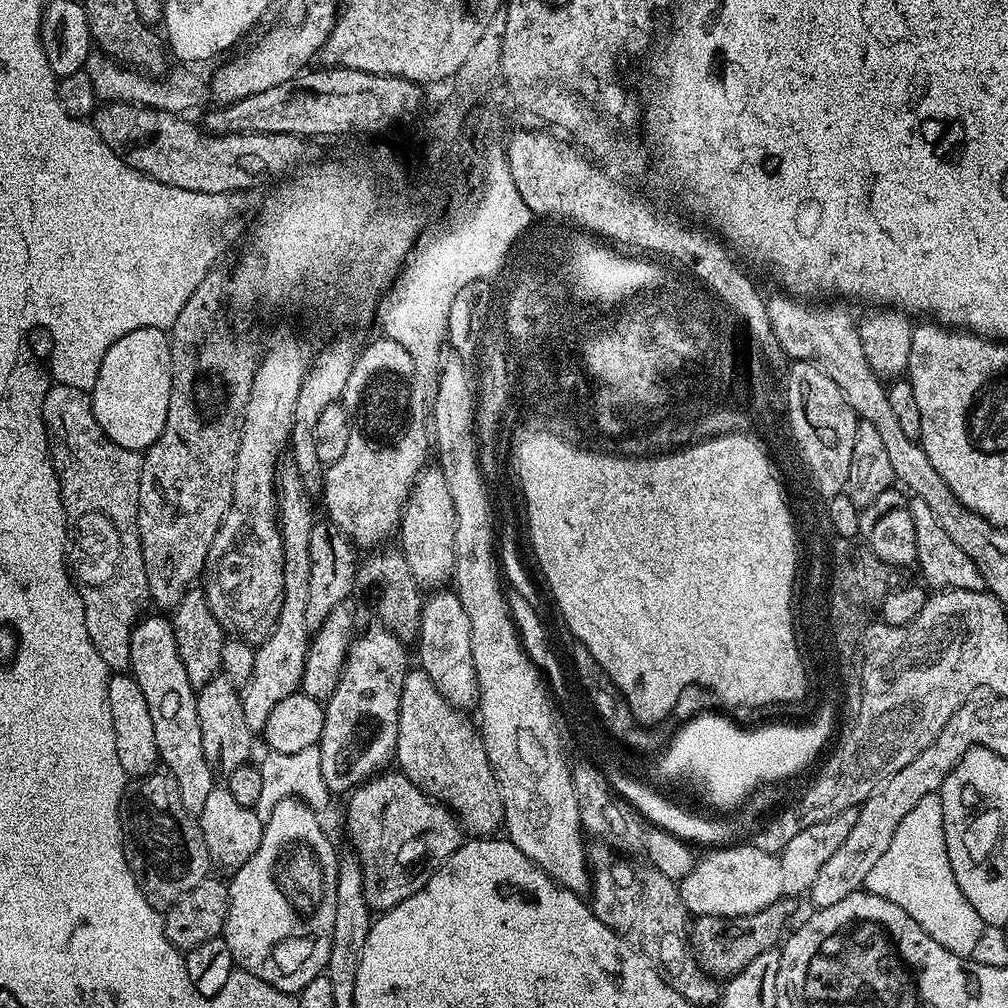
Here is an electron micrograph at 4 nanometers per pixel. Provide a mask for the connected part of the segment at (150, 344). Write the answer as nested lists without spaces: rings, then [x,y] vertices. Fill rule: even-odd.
[[[139,327],[106,352],[90,393],[95,420],[123,449],[144,452],[161,436],[172,389],[172,345],[165,329]]]

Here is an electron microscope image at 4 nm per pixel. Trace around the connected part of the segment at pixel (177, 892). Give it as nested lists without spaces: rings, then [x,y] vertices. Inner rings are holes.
[[[153,770],[146,776],[127,781],[126,791],[120,799],[120,836],[124,840],[126,862],[150,906],[167,910],[182,898],[182,894],[194,890],[198,882],[209,879],[210,861],[200,825],[182,806],[182,798],[178,798],[178,782],[174,782],[166,770]]]

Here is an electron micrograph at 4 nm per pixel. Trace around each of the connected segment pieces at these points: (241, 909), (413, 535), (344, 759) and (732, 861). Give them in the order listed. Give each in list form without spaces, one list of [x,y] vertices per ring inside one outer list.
[[[293,798],[278,802],[278,806],[274,806],[274,814],[270,814],[270,818],[264,821],[262,842],[258,842],[258,850],[254,850],[254,854],[250,854],[250,862],[235,869],[231,873],[232,880],[227,881],[228,913],[226,914],[222,938],[226,942],[226,946],[230,946],[233,965],[241,972],[254,974],[257,982],[269,984],[277,992],[299,994],[306,986],[306,982],[314,982],[314,978],[327,969],[330,958],[331,938],[334,937],[334,918],[338,899],[339,858],[337,845],[332,845],[331,838],[324,833],[324,828],[316,816],[319,815],[309,808],[303,800]]]
[[[438,466],[425,467],[414,482],[412,493],[404,503],[398,529],[398,547],[404,553],[406,566],[424,590],[440,590],[452,580],[454,566],[454,498],[447,490],[446,474]]]
[[[383,626],[368,628],[352,641],[348,660],[340,675],[334,694],[324,704],[324,729],[318,745],[322,778],[329,793],[351,793],[359,788],[366,778],[372,778],[393,763],[398,742],[398,706],[402,698],[402,682],[410,670],[405,641]]]
[[[859,807],[847,808],[790,838],[790,842],[780,852],[763,852],[758,850],[755,843],[743,842],[734,844],[731,847],[713,847],[705,851],[697,859],[696,865],[686,874],[686,878],[678,881],[680,897],[693,917],[697,916],[725,916],[734,918],[735,916],[745,916],[746,914],[758,914],[758,910],[766,910],[770,902],[778,902],[787,896],[799,897],[799,892],[807,893],[811,889],[814,878],[818,878],[818,870],[822,870],[822,865],[834,855],[834,850],[846,842],[850,835],[850,829],[854,822],[858,822]]]

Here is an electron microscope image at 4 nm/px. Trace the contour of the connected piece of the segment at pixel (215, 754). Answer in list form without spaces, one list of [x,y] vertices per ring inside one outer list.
[[[222,674],[206,682],[196,692],[196,709],[198,710],[198,726],[202,726],[202,750],[206,754],[206,762],[211,766],[217,777],[227,778],[231,772],[238,770],[238,766],[249,763],[252,752],[254,734],[250,726],[246,726],[246,717],[242,714],[242,692]]]

